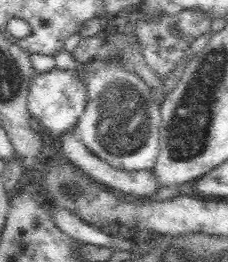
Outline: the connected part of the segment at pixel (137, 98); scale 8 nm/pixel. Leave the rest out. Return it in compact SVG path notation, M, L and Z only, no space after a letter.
M65 50L55 56L54 68L60 71L70 71L78 79L78 83L84 87L86 93L86 104L83 114L74 126L81 138L90 150L105 158L110 164L119 166L128 171L147 170L150 171L156 164L160 154L159 136L161 135L161 124L164 120L162 115L162 101L153 88L148 86L144 79L125 65L125 62L116 53L99 53L88 61L76 60L73 53Z

